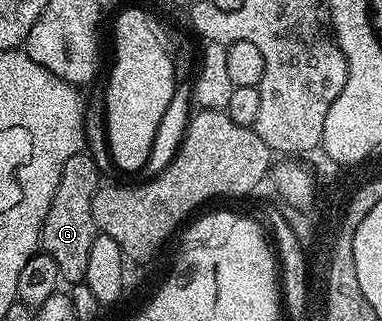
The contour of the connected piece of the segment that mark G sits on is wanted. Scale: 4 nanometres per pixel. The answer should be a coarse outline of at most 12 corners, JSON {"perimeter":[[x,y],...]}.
{"perimeter":[[86,151],[61,170],[41,248],[80,283],[97,235],[101,169]]}

